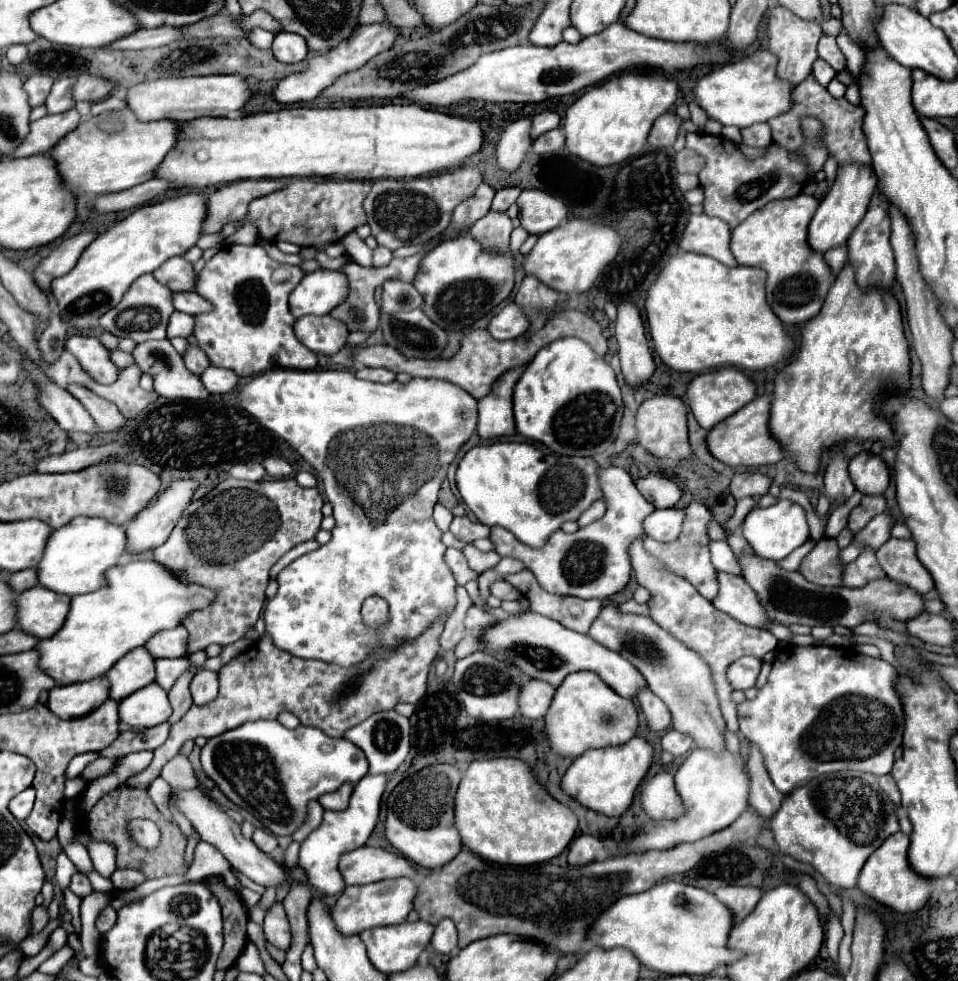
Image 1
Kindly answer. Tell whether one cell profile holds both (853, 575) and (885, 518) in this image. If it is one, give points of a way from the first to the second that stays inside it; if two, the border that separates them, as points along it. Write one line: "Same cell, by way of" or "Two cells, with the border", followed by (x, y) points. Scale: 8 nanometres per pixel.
Two cells, with the border (845, 565), (855, 561), (866, 546), (871, 546), (875, 551)

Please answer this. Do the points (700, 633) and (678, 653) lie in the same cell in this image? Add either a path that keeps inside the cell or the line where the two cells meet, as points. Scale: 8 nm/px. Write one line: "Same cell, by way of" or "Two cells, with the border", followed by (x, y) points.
Two cells, with the border (664, 629), (670, 631), (670, 634), (673, 634), (680, 642), (692, 648), (694, 652), (701, 654), (708, 664)

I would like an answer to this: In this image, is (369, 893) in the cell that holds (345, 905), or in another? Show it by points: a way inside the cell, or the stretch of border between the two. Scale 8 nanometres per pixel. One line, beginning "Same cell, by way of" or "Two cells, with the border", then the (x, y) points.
Same cell, by way of (359, 905)

